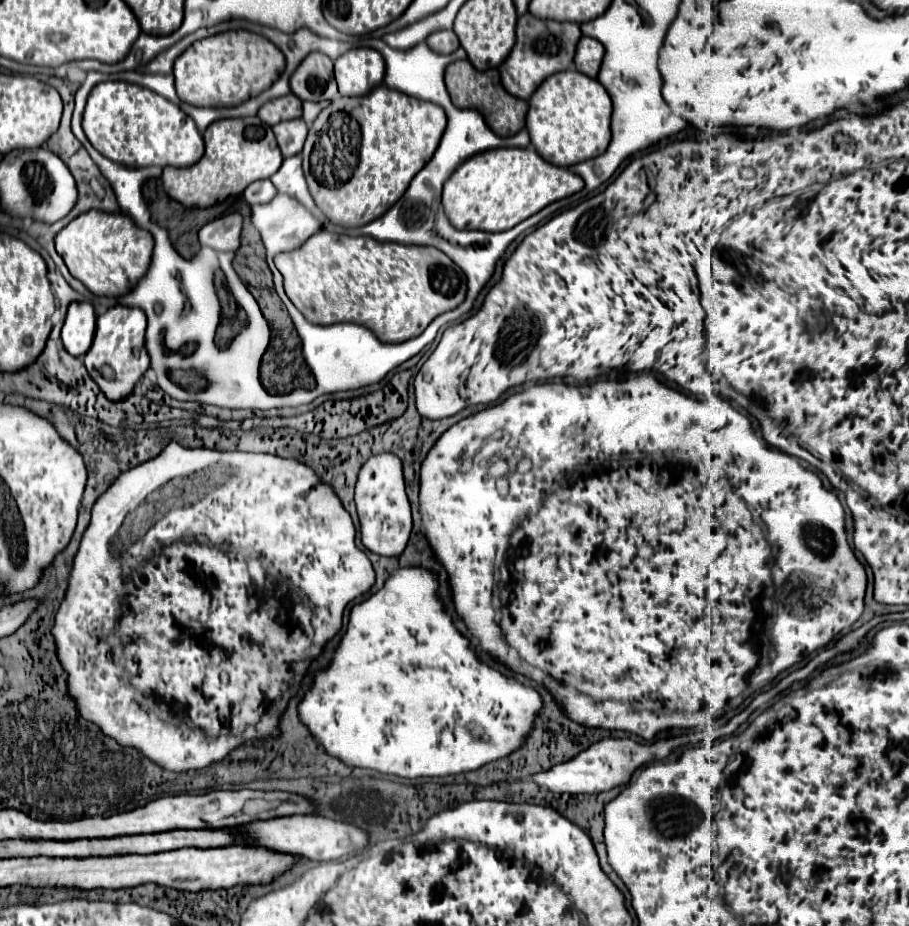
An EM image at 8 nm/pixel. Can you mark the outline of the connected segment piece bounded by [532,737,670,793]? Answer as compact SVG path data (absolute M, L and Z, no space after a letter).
M602 739L594 745L590 745L582 755L576 755L574 759L554 765L548 771L542 771L534 775L532 779L554 793L602 793L610 791L618 785L628 783L632 773L642 767L644 763L666 759L670 755L670 739L660 739L656 743L636 743L632 739Z

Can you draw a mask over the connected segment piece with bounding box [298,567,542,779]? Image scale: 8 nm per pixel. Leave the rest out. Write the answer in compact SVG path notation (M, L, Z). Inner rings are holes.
M412 567L412 569L396 571L378 593L374 593L364 603L358 603L358 605L352 607L348 629L346 629L346 633L344 633L344 637L342 637L342 641L340 641L340 645L336 649L332 665L326 671L320 671L316 675L314 687L306 693L306 697L300 703L298 711L300 711L300 717L302 717L304 725L324 745L328 755L338 757L340 761L344 761L350 767L368 767L368 769L376 769L380 773L414 779L414 777L444 777L444 775L452 775L452 773L460 773L460 771L464 771L464 773L474 771L474 769L478 769L478 767L482 767L482 765L486 765L486 763L490 763L494 759L510 755L512 751L516 751L524 743L524 737L530 733L530 729L534 725L534 715L538 713L540 707L542 707L542 699L540 699L538 691L534 691L530 687L524 687L514 677L504 677L494 667L484 665L484 663L478 661L476 653L470 651L470 647L468 647L468 639L458 633L458 629L454 627L450 615L444 611L442 603L438 601L438 597L436 597L436 577L430 571L422 569L422 567ZM418 587L426 587L426 591L430 587L430 593L424 593L424 591L420 593ZM428 639L434 645L432 651L418 649L418 645L424 647L424 643Z

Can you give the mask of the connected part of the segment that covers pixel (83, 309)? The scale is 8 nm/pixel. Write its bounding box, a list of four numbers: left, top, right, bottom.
[62,303,96,357]

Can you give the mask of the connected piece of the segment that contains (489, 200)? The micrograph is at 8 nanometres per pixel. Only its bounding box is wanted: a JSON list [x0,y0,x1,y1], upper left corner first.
[444,147,584,231]

